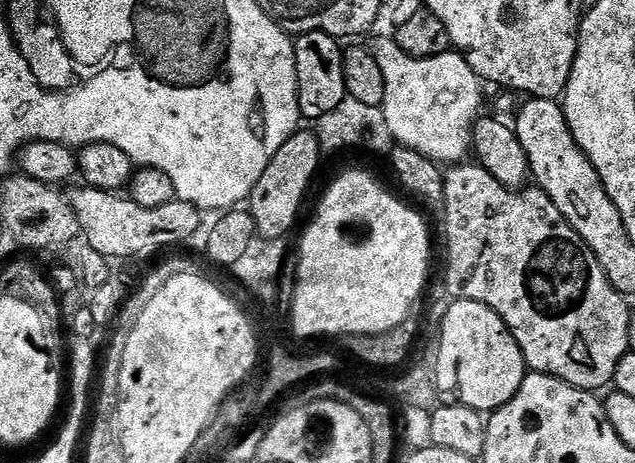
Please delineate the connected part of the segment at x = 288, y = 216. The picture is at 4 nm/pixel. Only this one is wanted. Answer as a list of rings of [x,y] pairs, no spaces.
[[[302,128],[282,145],[276,156],[272,156],[264,176],[260,176],[248,199],[248,209],[254,218],[258,238],[286,238],[289,235],[289,230],[298,222],[298,213],[310,190],[310,181],[322,162],[322,150],[324,143],[319,135],[313,129]]]

